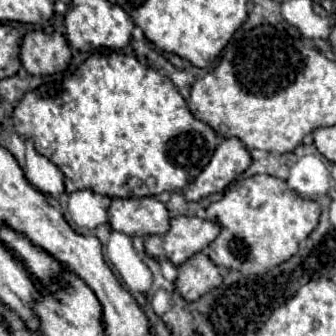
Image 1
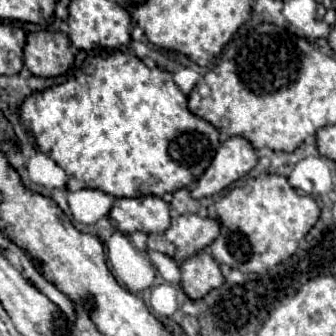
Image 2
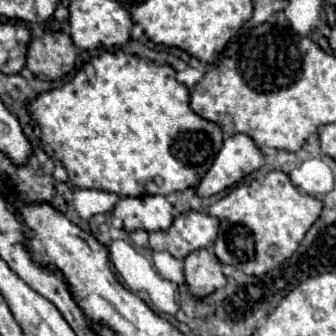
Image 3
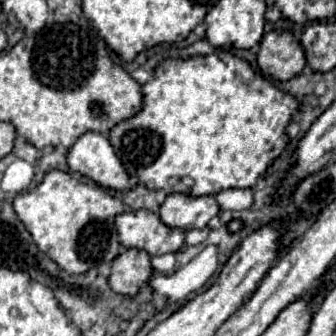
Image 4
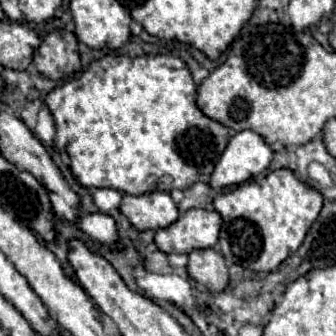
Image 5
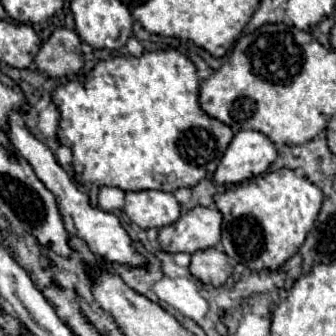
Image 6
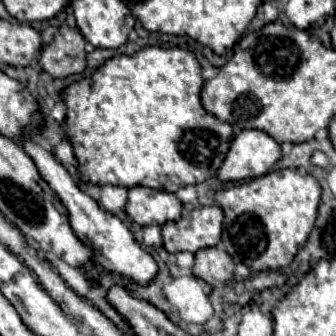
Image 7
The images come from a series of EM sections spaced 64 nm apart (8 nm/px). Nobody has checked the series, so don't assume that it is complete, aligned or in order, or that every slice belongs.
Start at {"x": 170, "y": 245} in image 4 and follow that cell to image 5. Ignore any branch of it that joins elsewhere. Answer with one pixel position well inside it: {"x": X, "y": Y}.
{"x": 198, "y": 228}

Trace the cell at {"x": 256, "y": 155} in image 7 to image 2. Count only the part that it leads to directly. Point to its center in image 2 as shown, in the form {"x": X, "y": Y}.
{"x": 235, "y": 157}

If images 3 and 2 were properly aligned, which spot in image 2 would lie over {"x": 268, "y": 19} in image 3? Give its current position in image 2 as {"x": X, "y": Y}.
{"x": 268, "y": 19}

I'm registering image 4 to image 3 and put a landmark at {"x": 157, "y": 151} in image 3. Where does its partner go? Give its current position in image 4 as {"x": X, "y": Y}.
{"x": 178, "y": 151}

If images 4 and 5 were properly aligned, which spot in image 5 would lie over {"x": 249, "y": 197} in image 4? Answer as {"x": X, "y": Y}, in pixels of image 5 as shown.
{"x": 86, "y": 197}

